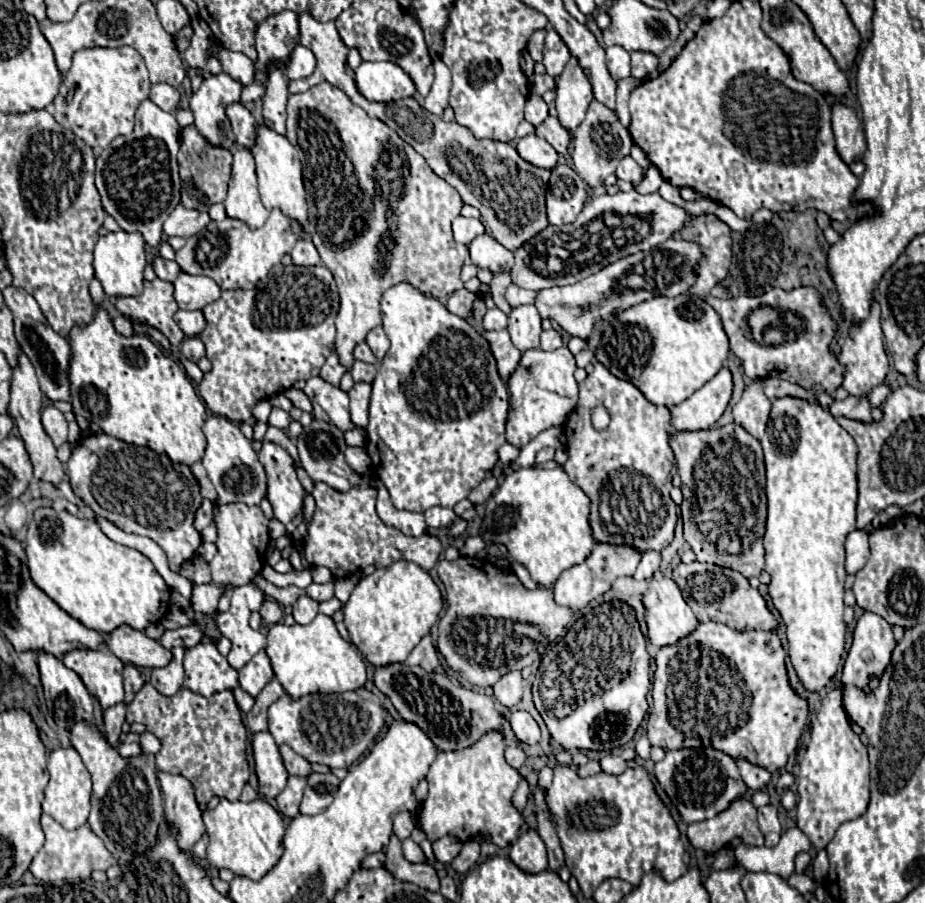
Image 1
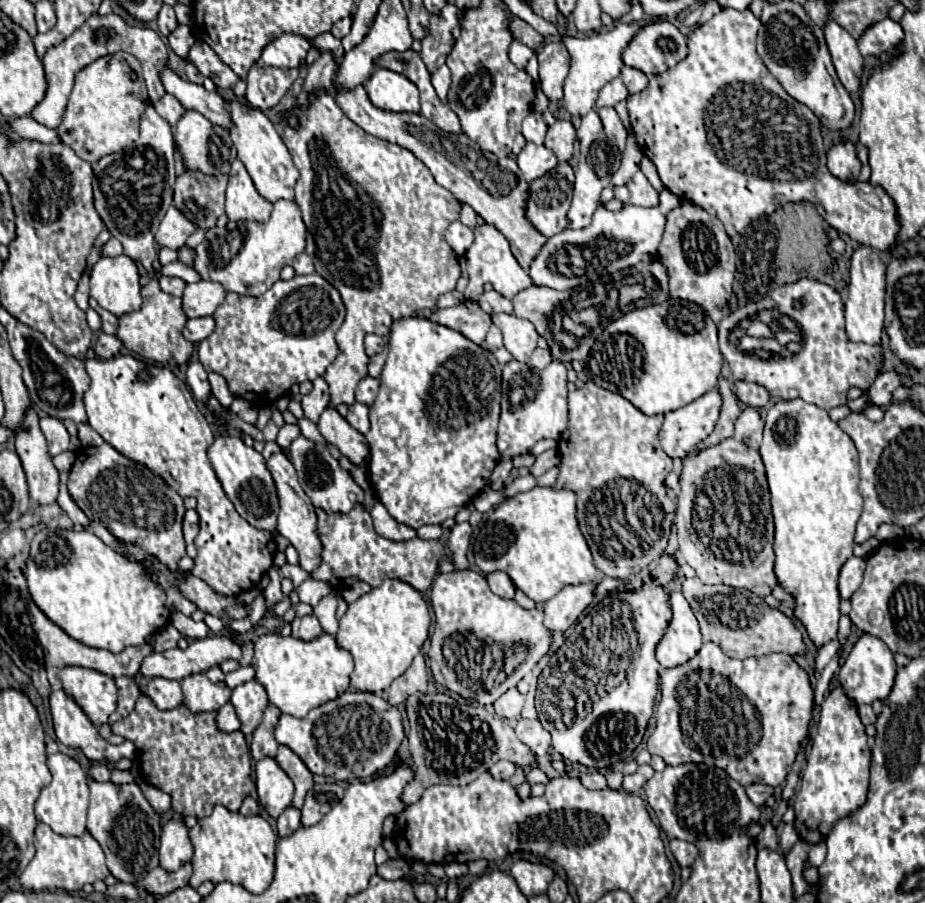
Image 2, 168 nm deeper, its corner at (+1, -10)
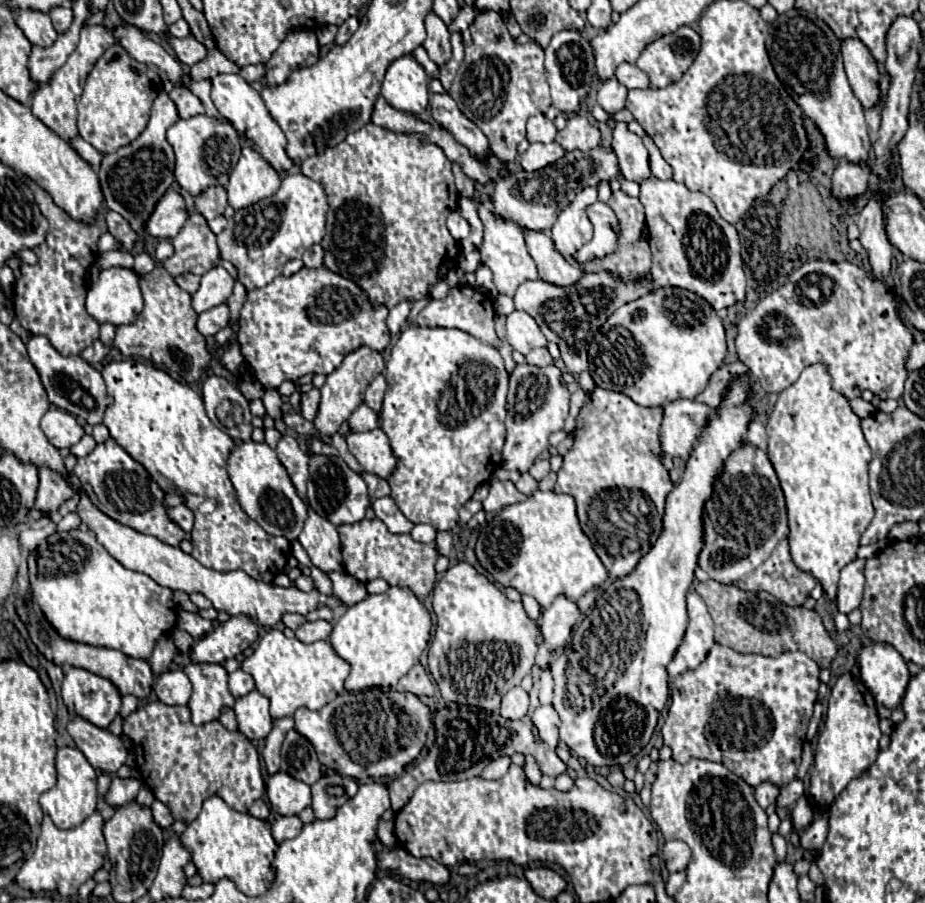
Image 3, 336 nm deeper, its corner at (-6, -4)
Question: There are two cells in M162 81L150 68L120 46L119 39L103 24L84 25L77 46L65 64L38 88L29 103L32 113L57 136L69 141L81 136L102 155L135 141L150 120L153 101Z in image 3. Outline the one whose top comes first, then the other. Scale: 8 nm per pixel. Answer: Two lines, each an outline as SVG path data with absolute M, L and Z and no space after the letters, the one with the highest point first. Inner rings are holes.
M103 24L84 25L78 37L77 46L73 53L69 55L65 64L51 75L49 81L38 88L32 95L32 101L29 103L32 113L41 120L47 128L53 130L57 136L63 140L69 141L78 136L76 126L78 117L78 103L82 96L83 85L93 65L101 58L105 50L120 44L119 39L113 34L113 30L108 30Z
M114 44L104 51L84 82L78 103L78 136L102 155L131 144L145 130L153 101L162 90L158 75L152 73L146 64L132 58L123 46Z

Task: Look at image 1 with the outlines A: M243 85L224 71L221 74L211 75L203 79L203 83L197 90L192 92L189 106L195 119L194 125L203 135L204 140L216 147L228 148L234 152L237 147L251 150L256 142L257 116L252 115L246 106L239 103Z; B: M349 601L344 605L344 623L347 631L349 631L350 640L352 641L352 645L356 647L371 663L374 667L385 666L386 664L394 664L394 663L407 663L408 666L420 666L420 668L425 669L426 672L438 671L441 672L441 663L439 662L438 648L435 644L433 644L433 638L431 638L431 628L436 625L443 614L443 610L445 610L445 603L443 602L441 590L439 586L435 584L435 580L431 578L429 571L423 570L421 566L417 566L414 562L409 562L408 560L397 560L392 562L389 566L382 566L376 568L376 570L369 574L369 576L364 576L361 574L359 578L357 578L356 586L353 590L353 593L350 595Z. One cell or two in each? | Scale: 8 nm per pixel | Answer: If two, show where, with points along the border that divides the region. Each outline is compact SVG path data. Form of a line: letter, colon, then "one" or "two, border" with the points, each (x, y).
A: two, border (238, 102), (230, 103), (225, 108), (237, 146)
B: two, border (429, 634), (427, 633), (412, 648), (404, 660), (405, 662)

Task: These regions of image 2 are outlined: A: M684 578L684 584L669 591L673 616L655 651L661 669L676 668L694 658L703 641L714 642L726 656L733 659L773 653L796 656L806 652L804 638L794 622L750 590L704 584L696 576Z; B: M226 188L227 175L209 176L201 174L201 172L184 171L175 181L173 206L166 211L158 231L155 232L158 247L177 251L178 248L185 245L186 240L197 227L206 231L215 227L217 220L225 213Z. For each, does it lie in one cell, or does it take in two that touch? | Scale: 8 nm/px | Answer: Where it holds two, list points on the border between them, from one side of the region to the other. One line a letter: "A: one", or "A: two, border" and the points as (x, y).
A: two, border (679, 586), (681, 594), (689, 603), (698, 622), (703, 640)
B: two, border (173, 206), (177, 207), (197, 226)

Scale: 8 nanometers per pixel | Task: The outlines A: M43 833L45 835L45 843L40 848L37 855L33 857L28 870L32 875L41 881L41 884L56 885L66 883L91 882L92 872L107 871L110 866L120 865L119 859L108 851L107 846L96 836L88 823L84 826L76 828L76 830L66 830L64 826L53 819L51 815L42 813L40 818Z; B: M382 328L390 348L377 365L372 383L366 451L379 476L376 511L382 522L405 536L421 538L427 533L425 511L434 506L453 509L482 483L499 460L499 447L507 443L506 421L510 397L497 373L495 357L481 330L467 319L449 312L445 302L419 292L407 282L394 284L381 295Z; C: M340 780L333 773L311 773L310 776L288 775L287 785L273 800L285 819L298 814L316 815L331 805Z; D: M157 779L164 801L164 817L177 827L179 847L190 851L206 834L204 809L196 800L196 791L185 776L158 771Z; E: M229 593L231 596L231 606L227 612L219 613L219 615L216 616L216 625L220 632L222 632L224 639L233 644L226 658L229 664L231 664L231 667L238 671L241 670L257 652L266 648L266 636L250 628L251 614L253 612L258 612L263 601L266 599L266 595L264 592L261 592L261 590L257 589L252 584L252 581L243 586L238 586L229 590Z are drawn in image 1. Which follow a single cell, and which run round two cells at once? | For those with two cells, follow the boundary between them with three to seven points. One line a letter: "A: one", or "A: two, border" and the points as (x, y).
A: one
B: two, border (377, 482), (379, 481), (386, 488), (390, 500), (398, 508), (423, 513)
C: two, border (308, 777), (299, 802), (300, 812)
D: one
E: one

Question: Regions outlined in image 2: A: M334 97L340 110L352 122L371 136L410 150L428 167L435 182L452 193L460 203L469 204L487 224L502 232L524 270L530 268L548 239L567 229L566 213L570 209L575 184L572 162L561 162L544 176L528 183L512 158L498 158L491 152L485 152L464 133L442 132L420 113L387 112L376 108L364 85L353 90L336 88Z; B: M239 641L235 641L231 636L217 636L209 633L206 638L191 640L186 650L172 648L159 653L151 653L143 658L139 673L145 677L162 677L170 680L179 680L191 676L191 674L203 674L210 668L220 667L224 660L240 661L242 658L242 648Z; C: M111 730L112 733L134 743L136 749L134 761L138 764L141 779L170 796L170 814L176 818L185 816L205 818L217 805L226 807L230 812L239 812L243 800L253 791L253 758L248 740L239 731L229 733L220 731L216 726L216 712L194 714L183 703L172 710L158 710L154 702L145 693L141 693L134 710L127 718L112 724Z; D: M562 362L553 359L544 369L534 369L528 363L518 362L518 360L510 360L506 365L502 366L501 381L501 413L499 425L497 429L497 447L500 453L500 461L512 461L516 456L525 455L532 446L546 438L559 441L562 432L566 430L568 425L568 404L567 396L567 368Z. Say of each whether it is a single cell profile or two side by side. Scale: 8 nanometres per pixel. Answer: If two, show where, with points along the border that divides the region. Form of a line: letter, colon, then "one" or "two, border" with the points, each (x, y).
A: two, border (529, 183), (524, 210), (525, 218), (549, 238)
B: one
C: one
D: one

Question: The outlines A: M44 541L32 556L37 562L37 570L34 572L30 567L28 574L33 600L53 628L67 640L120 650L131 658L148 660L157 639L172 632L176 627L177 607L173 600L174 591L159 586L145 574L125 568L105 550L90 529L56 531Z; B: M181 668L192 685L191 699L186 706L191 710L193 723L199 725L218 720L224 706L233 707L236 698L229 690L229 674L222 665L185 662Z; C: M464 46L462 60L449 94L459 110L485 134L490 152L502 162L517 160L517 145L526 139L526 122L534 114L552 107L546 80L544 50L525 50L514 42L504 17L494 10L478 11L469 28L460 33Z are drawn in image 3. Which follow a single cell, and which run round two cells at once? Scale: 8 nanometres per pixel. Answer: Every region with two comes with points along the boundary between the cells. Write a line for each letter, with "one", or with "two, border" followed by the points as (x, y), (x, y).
A: one
B: one
C: one

